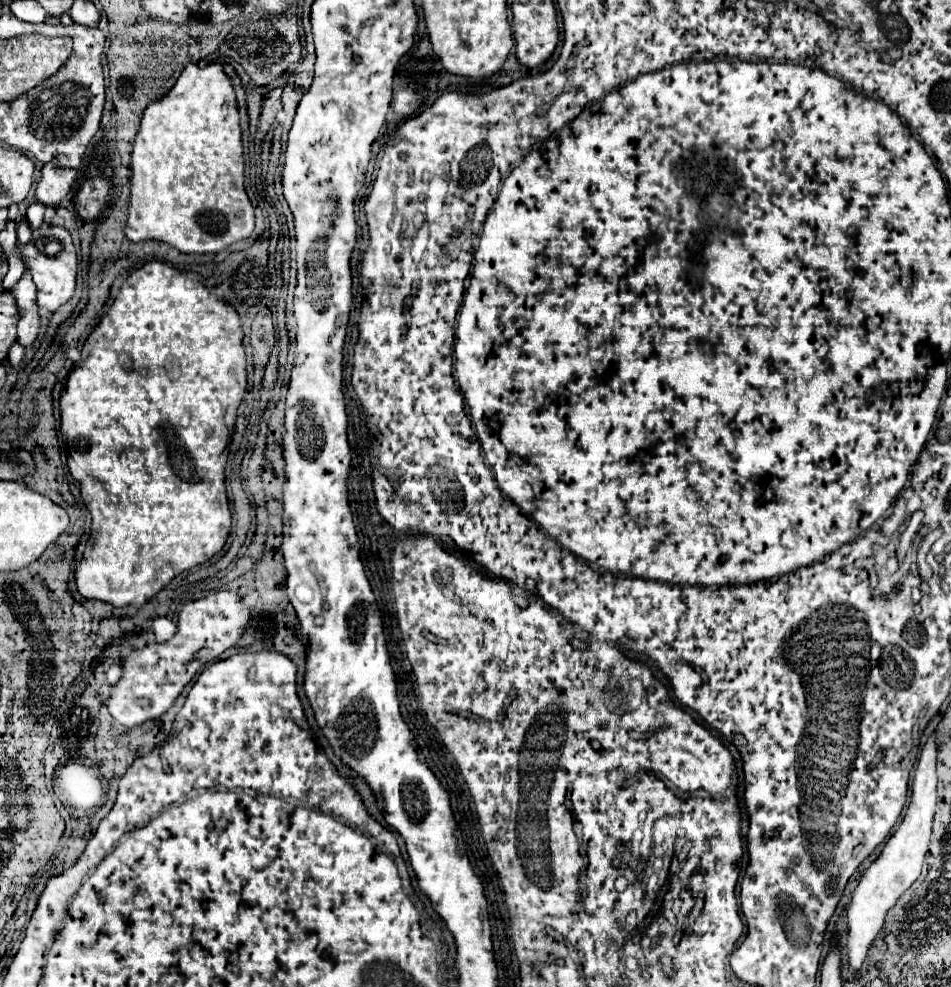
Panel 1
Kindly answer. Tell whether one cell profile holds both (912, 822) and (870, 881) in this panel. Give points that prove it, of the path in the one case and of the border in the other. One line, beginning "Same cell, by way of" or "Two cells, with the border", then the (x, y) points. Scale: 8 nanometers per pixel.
Same cell, by way of (892, 856)

